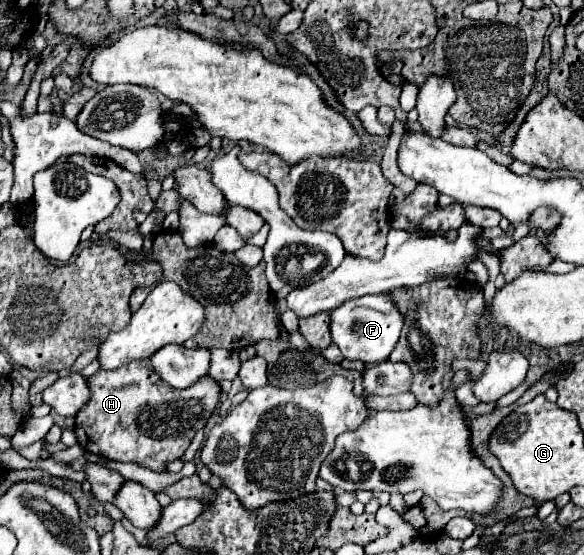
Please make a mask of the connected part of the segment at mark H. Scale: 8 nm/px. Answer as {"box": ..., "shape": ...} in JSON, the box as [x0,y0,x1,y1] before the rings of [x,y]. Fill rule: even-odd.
{"box":[75,361,221,471],"shape":[[[131,361],[119,369],[99,369],[85,379],[91,397],[75,415],[79,445],[113,461],[129,461],[151,471],[167,471],[167,463],[183,457],[195,433],[219,405],[221,387],[213,377],[203,377],[187,389],[173,389],[153,373],[149,361]]]}

